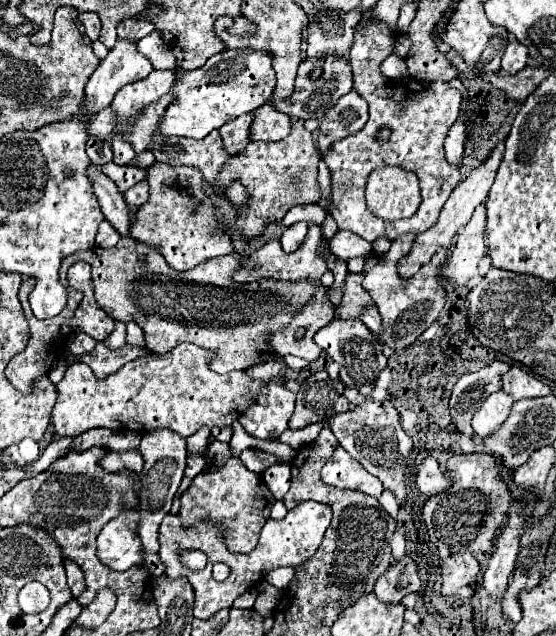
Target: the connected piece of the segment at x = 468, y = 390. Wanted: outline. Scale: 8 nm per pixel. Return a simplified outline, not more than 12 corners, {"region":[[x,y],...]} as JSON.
{"region":[[505,361],[465,373],[453,387],[449,411],[463,435],[473,435],[473,413],[501,391]]}

